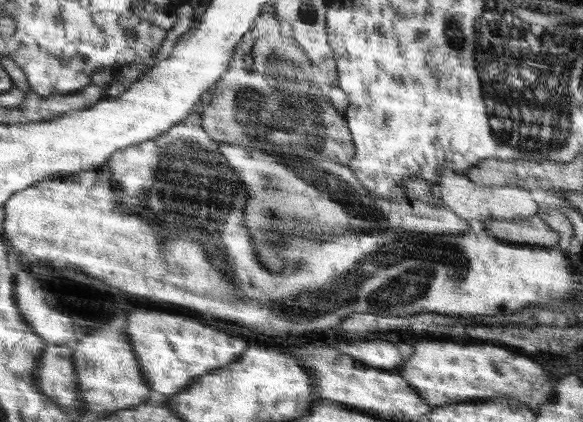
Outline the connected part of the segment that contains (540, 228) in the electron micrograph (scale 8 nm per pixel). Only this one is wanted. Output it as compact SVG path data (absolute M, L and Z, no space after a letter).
M537 215L514 220L493 218L479 228L488 229L499 241L515 245L553 248L561 240L560 234Z

